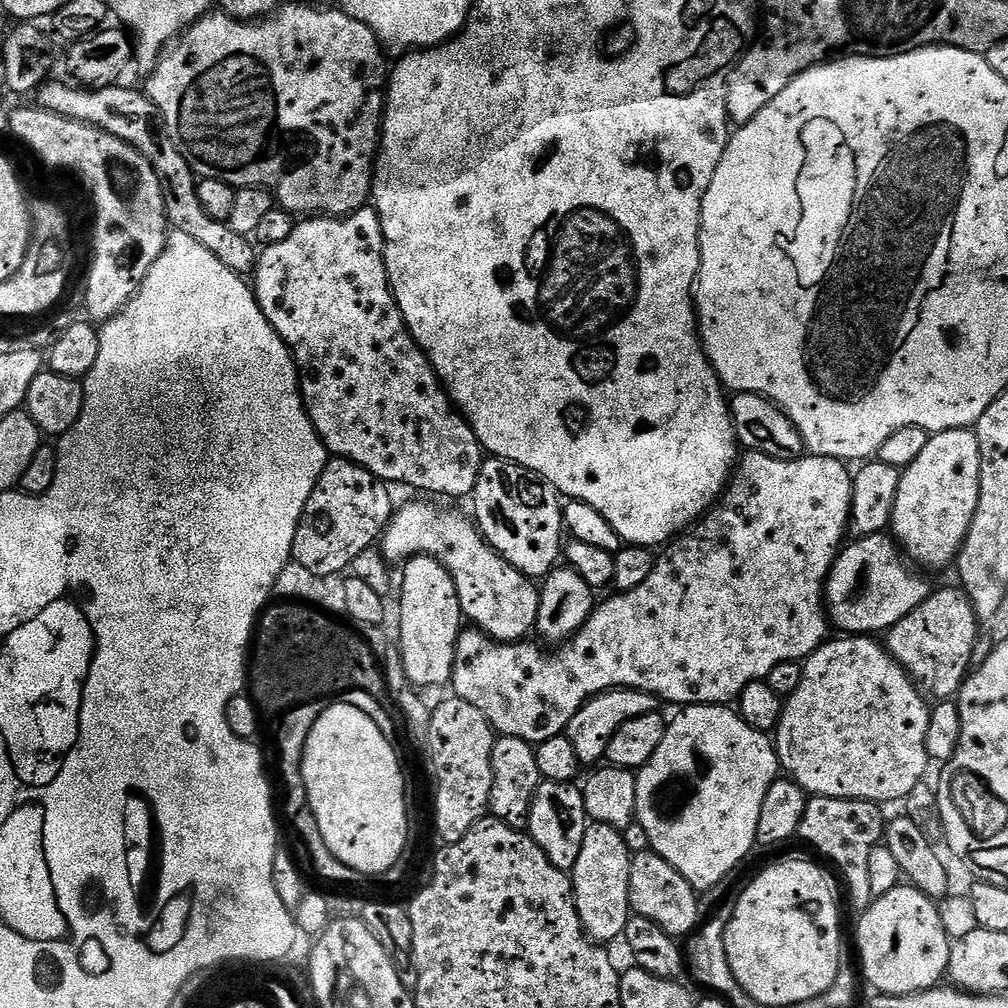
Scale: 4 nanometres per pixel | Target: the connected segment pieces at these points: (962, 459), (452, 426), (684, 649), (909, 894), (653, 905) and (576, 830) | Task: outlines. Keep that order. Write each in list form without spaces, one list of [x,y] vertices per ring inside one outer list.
[[[972,428],[946,430],[929,435],[922,454],[901,471],[898,498],[894,498],[890,532],[909,561],[921,560],[928,568],[944,568],[947,564],[949,567],[959,556],[960,548],[970,530],[970,522],[978,510],[981,470],[982,454]]]
[[[365,206],[356,212],[349,212],[346,216],[316,214],[311,218],[301,219],[290,234],[290,238],[286,238],[286,242],[278,242],[259,253],[254,279],[256,279],[256,284],[254,280],[256,301],[262,314],[266,314],[266,322],[274,326],[284,345],[292,349],[296,369],[300,372],[300,397],[304,400],[304,408],[308,411],[314,430],[329,453],[341,460],[352,460],[356,464],[361,464],[363,468],[373,472],[379,480],[391,482],[393,485],[394,483],[409,484],[410,487],[417,488],[420,491],[417,493],[420,494],[433,492],[436,496],[471,497],[474,486],[478,482],[482,463],[480,440],[467,420],[448,399],[448,393],[445,392],[443,384],[428,361],[428,355],[417,346],[416,339],[408,331],[400,307],[396,305],[384,261],[384,235],[375,207]]]
[[[757,452],[741,455],[722,499],[695,525],[696,536],[684,534],[673,539],[663,549],[664,556],[662,554],[656,556],[656,564],[652,567],[650,578],[646,578],[642,586],[634,586],[634,590],[629,592],[612,594],[605,604],[604,601],[597,603],[590,618],[580,627],[580,631],[571,640],[549,651],[552,652],[549,656],[544,656],[545,649],[539,643],[536,645],[528,644],[529,642],[501,642],[492,639],[475,626],[461,631],[456,647],[456,669],[452,672],[450,688],[456,691],[453,693],[459,699],[470,702],[470,706],[478,706],[478,710],[486,714],[486,718],[499,735],[522,738],[527,744],[533,746],[546,742],[546,738],[561,735],[567,729],[570,718],[574,718],[574,714],[578,714],[578,710],[582,710],[582,706],[588,700],[603,692],[612,692],[616,688],[637,688],[649,692],[651,696],[661,701],[669,700],[672,704],[680,704],[676,706],[727,705],[735,701],[740,692],[746,690],[748,684],[768,677],[770,670],[774,670],[778,662],[791,660],[803,662],[829,639],[830,620],[826,615],[824,590],[828,583],[828,574],[832,571],[836,557],[840,555],[840,549],[845,543],[844,531],[846,533],[849,531],[852,518],[854,476],[851,471],[848,473],[844,468],[847,468],[845,461],[811,454],[805,454],[798,460],[779,460]]]
[[[897,886],[890,890],[890,894],[875,897],[859,919],[856,948],[860,951],[864,976],[877,988],[877,993],[886,996],[914,996],[917,992],[927,992],[928,989],[937,987],[945,979],[953,941],[943,928],[937,901],[933,897],[911,886]]]
[[[651,850],[647,852],[637,852],[633,855],[632,865],[630,866],[630,909],[635,915],[642,918],[650,918],[666,934],[674,938],[687,938],[696,931],[701,923],[700,900],[695,888],[666,862],[656,852]]]
[[[544,780],[536,787],[526,831],[534,842],[538,842],[554,866],[571,873],[572,867],[578,862],[578,854],[582,854],[582,838],[586,838],[589,823],[583,791],[575,783]]]

